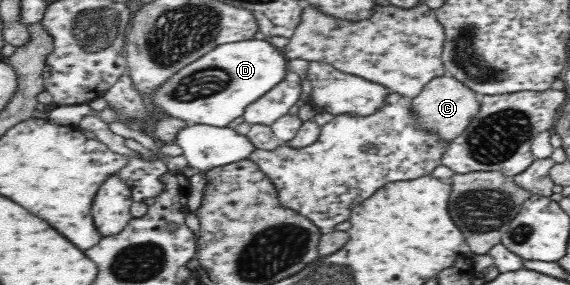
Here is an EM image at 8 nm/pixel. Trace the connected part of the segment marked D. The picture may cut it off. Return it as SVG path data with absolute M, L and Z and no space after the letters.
M254 38L223 43L156 86L150 101L166 115L188 124L226 127L238 119L248 105L282 81L288 68L288 59L276 41Z

